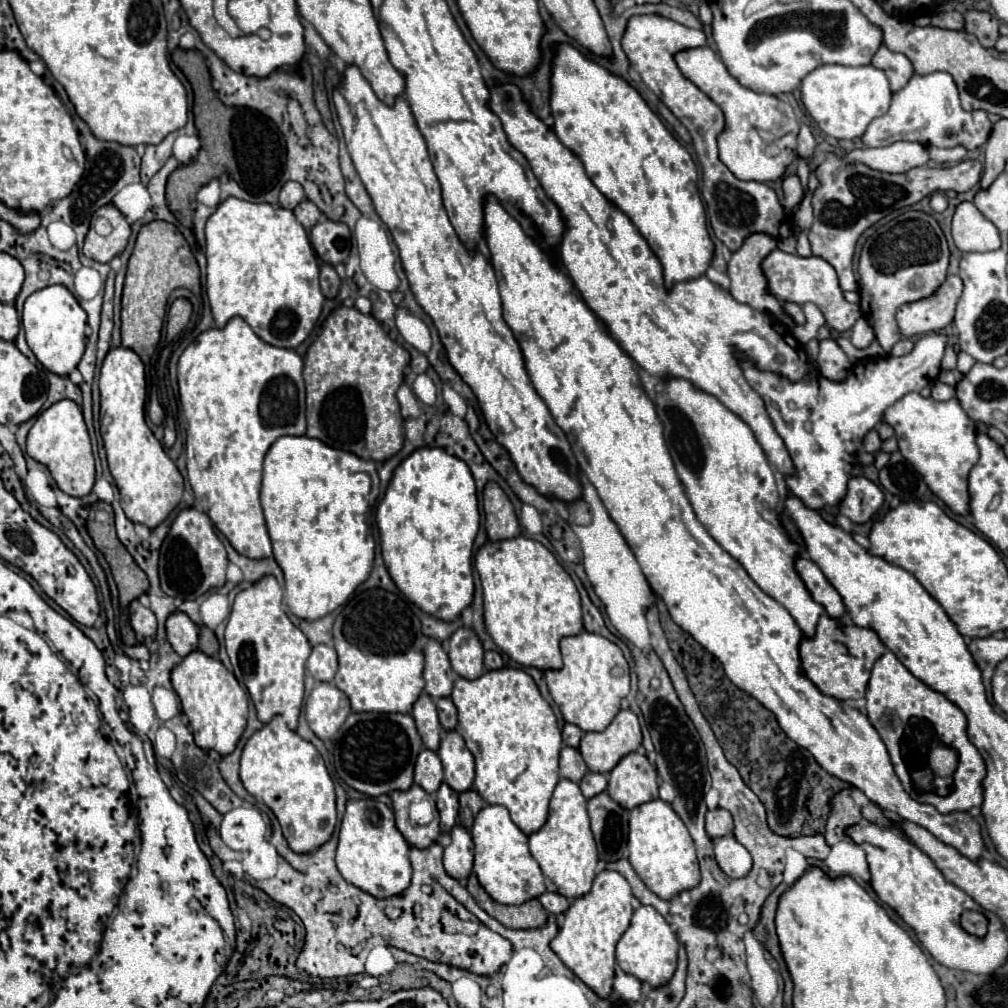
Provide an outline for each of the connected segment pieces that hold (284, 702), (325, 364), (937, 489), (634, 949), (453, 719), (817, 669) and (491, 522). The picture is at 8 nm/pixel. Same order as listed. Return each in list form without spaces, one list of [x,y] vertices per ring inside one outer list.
[[[272,575],[236,595],[224,639],[232,671],[236,679],[246,685],[256,705],[258,719],[268,723],[274,715],[282,715],[288,727],[296,731],[304,699],[306,659],[312,647],[306,635],[302,635],[302,631],[298,631],[298,627],[288,619],[282,605],[282,587]]]
[[[338,307],[326,319],[322,333],[310,345],[304,356],[304,381],[306,386],[306,417],[308,431],[306,437],[316,437],[328,447],[336,447],[348,453],[354,453],[362,459],[384,463],[394,457],[404,443],[402,415],[396,401],[396,391],[404,381],[404,367],[408,365],[410,355],[404,347],[392,341],[382,325],[372,317],[364,315],[354,307]]]
[[[908,393],[888,407],[882,419],[894,427],[900,453],[922,475],[930,491],[938,495],[954,513],[968,513],[968,473],[978,461],[978,447],[974,441],[976,425],[962,411],[960,403],[956,399],[934,401],[932,397],[926,399],[920,393]]]
[[[642,905],[634,911],[628,931],[618,941],[616,961],[624,973],[634,975],[638,981],[644,981],[656,989],[672,979],[678,965],[678,947],[680,947],[678,939],[670,925],[666,923],[666,919],[662,919],[662,915],[658,915],[654,907]]]
[[[450,697],[438,699],[436,707],[438,707],[438,715],[440,715],[440,723],[442,723],[444,731],[454,731],[458,725],[458,715],[456,715],[456,707],[454,707],[452,699]]]
[[[826,613],[818,621],[816,637],[804,639],[800,645],[800,655],[802,655],[806,677],[822,693],[842,699],[842,701],[864,697],[872,665],[884,651],[886,651],[886,647],[880,641],[876,631],[858,627],[852,623],[844,623],[842,619],[834,619]]]
[[[488,483],[482,497],[482,507],[486,513],[486,533],[490,541],[512,539],[520,535],[520,523],[514,505],[498,483]]]

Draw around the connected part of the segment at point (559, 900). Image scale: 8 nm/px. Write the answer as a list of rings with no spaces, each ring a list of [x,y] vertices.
[[[544,893],[540,899],[542,907],[548,911],[548,913],[554,913],[556,917],[560,917],[568,907],[570,907],[570,901],[558,893]]]

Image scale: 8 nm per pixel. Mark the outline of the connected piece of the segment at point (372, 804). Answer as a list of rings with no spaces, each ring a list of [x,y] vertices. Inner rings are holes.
[[[376,799],[348,801],[346,813],[340,825],[336,851],[336,867],[346,883],[362,889],[376,899],[388,899],[400,895],[412,879],[412,867],[408,861],[410,845],[396,829],[394,813],[390,807]]]

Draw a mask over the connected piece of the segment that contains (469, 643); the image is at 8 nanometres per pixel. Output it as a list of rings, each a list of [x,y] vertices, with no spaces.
[[[460,627],[448,641],[450,665],[464,679],[478,679],[484,673],[484,649],[472,629]]]

